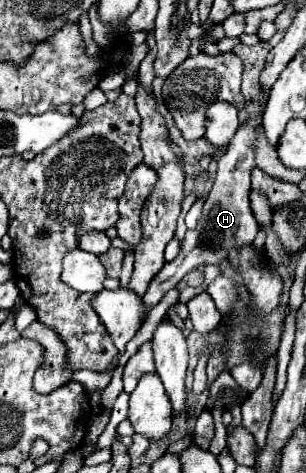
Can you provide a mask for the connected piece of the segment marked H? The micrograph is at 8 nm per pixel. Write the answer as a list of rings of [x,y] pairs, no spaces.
[[[252,117],[244,127],[240,127],[228,145],[228,151],[218,161],[218,173],[216,173],[212,191],[204,203],[204,209],[202,209],[202,215],[198,219],[196,229],[186,231],[180,253],[176,255],[174,261],[166,263],[162,267],[162,271],[152,279],[148,291],[142,299],[146,303],[146,313],[166,295],[166,291],[176,287],[176,283],[186,273],[190,273],[194,267],[210,265],[210,263],[222,263],[222,261],[226,261],[230,247],[244,247],[244,245],[250,245],[254,241],[254,237],[258,233],[258,223],[256,223],[254,215],[250,213],[248,191],[250,191],[250,171],[256,165],[252,141],[256,137],[258,125],[260,125],[260,117]]]

